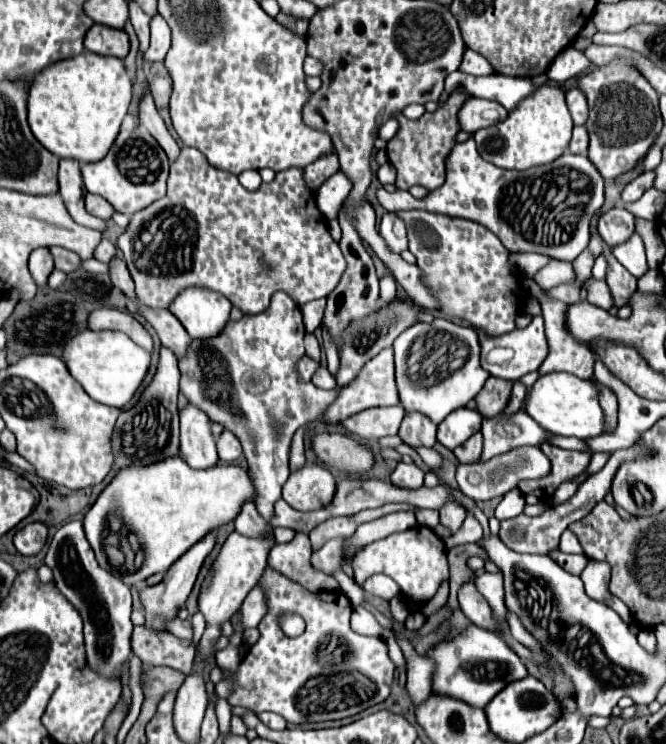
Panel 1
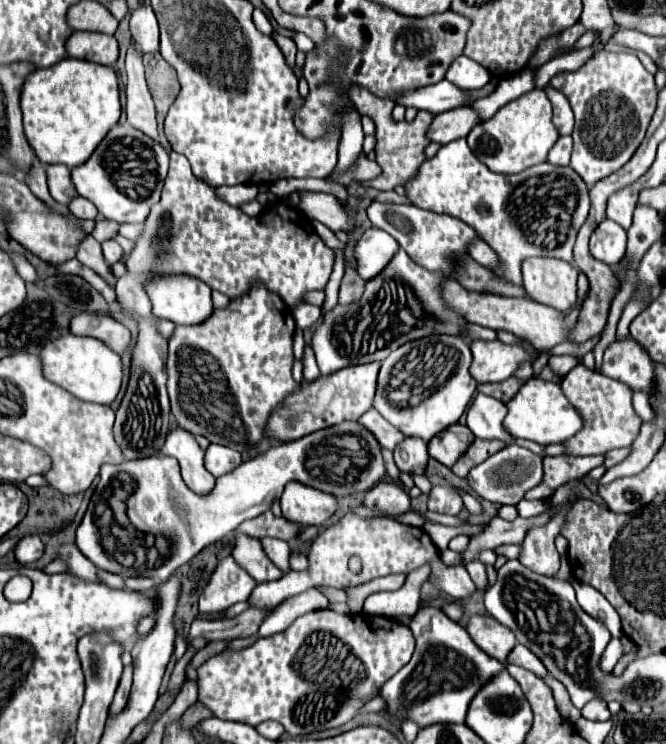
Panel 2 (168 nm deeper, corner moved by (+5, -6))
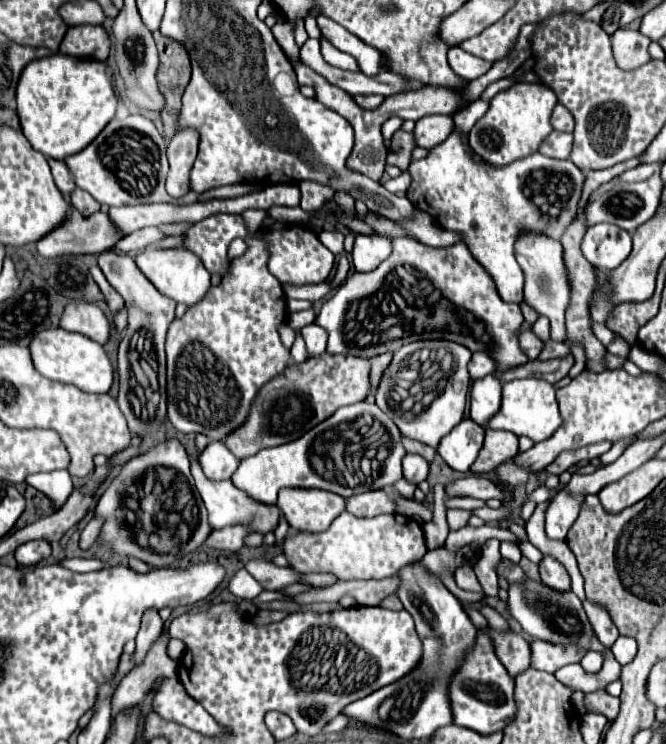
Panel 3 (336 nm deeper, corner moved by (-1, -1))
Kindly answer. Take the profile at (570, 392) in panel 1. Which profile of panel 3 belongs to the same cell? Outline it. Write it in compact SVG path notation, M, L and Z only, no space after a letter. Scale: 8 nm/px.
M526 378L518 382L506 382L502 386L502 408L500 412L486 424L494 430L508 430L516 436L528 436L534 442L542 442L550 438L562 426L562 414L556 402L556 386L542 378Z

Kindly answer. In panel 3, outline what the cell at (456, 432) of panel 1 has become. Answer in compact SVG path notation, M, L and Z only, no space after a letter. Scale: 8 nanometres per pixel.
M464 418L442 442L438 444L438 454L442 460L460 472L468 472L474 458L478 456L484 442L484 428L470 418Z

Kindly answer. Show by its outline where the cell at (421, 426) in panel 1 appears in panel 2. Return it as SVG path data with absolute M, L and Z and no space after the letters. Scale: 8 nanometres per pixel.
M406 437L396 449L394 449L394 463L402 473L408 475L422 475L426 471L428 463L428 451L426 443L422 439Z

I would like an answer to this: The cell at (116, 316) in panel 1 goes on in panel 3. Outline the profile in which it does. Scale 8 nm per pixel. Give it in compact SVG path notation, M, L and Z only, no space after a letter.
M88 302L68 304L62 314L60 326L64 330L86 334L88 338L92 338L100 344L106 344L110 340L110 332L112 332L112 324L104 316L104 312L96 304L88 304Z

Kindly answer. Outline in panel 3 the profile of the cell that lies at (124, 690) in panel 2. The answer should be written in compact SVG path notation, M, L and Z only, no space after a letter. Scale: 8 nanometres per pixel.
M146 610L146 618L142 618L142 626L140 626L140 632L136 636L136 650L132 654L134 668L144 662L148 650L160 638L162 632L164 632L164 622L158 616L158 612L156 610Z

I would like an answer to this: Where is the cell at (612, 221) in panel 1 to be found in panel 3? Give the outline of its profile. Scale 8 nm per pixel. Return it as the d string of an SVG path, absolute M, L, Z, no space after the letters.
M606 222L588 228L582 242L582 254L598 270L618 268L618 264L622 264L628 258L630 250L632 250L630 234Z

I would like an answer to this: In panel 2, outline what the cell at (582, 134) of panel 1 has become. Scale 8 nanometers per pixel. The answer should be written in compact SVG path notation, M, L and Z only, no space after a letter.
M558 137L556 145L548 153L546 161L552 163L552 165L568 165L570 153L572 153L572 137Z

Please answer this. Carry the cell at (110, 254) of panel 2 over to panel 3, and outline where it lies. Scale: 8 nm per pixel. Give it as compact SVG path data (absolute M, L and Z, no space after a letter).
M142 228L142 230L138 230L138 232L132 232L132 234L124 236L124 238L120 238L120 240L116 242L114 250L124 252L124 254L128 254L128 252L140 252L140 250L144 250L148 244L152 244L152 242L156 242L156 240L160 240L160 238L164 238L164 234L160 234L158 228Z

